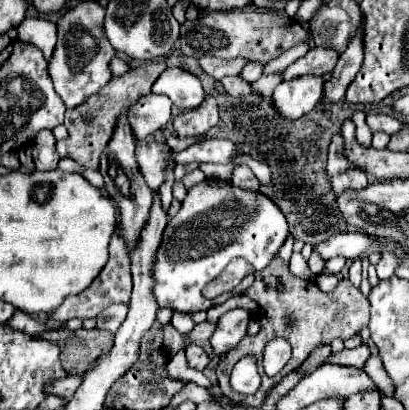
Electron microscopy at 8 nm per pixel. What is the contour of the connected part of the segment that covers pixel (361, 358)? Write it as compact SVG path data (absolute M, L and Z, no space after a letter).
M360 345L356 349L350 349L350 351L342 351L338 355L330 355L328 361L330 363L338 363L338 365L348 365L348 367L358 367L362 369L364 363L368 361L370 357L370 349L366 345Z

